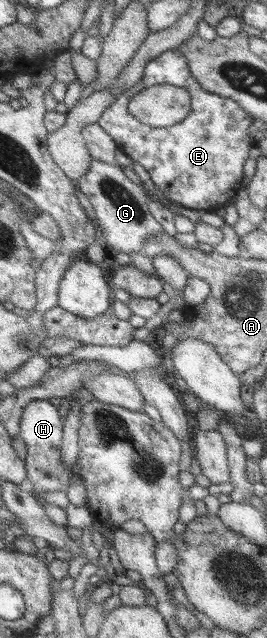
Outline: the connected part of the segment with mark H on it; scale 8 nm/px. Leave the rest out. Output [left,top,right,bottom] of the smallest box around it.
[21,399,74,497]

